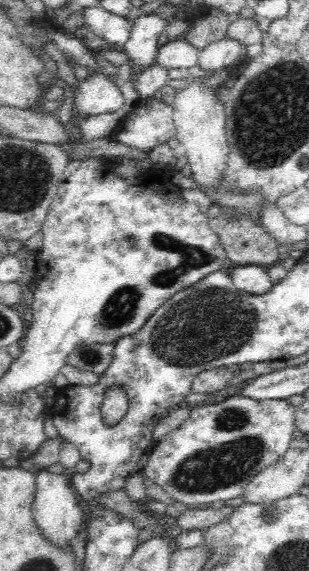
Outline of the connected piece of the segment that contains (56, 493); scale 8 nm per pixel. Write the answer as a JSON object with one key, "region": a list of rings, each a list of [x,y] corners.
{"region":[[[35,469],[35,494],[34,506],[34,520],[38,524],[38,528],[42,530],[42,534],[52,540],[58,548],[60,546],[71,546],[72,539],[78,534],[78,530],[82,528],[84,522],[84,512],[78,506],[78,502],[74,498],[75,492],[68,480],[62,473],[50,473],[48,470]]]}

